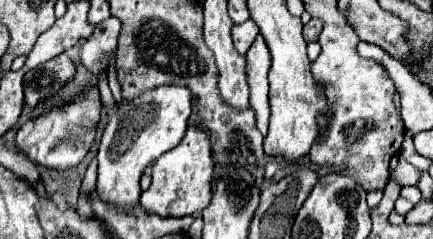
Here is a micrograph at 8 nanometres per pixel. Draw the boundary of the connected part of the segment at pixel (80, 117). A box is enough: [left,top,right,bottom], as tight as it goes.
[16,88,100,170]

